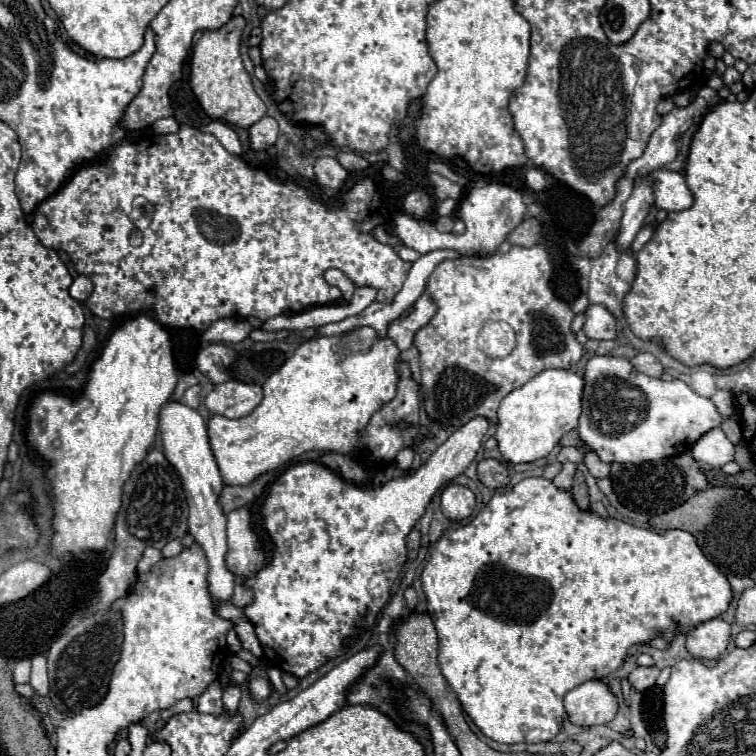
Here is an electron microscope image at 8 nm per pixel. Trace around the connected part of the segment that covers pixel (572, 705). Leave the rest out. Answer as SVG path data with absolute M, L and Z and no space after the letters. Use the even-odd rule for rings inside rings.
M588 680L566 694L564 708L572 724L590 728L608 724L616 716L618 704L604 682Z

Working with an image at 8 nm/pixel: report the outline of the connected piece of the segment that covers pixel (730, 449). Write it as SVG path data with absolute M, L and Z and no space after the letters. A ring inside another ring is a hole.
M714 428L706 432L706 436L702 436L690 452L694 460L716 468L728 464L734 458L734 444L726 438L726 434L720 428Z

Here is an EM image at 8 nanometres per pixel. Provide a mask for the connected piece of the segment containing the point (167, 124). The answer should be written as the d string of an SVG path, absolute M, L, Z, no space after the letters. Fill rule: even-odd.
M162 118L152 124L152 130L154 130L154 134L170 134L170 132L178 130L178 122L174 118Z

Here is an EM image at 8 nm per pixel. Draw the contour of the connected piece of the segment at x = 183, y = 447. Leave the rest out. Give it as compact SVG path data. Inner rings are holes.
M168 402L160 412L160 436L162 436L162 444L164 444L164 456L180 474L180 480L182 480L182 486L186 492L186 500L188 500L188 508L190 508L190 518L188 518L190 530L188 532L196 540L196 544L204 550L206 560L208 560L208 592L214 602L214 612L222 620L232 622L232 628L238 634L242 648L258 658L258 656L262 656L262 648L254 634L254 626L250 624L250 620L246 620L244 610L230 602L232 594L234 594L236 576L226 568L226 552L228 552L226 514L222 512L222 506L218 502L220 492L224 488L224 480L218 470L218 464L214 460L214 454L210 450L206 424L196 410L184 406L184 404L178 404L178 402Z

